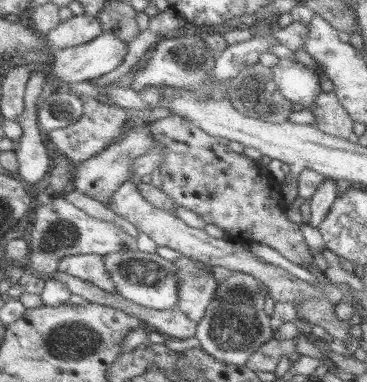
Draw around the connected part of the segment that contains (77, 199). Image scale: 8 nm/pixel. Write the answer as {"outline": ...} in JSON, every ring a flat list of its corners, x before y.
{"outline":[[71,188,65,195,64,198,72,204,76,204,78,208,82,208,84,212,92,214,95,218,114,222,121,228,125,228,132,236,138,238,139,228,132,222,127,220,121,215,116,214,113,210,108,208,101,201,95,200,93,197,89,197,78,190]]}

